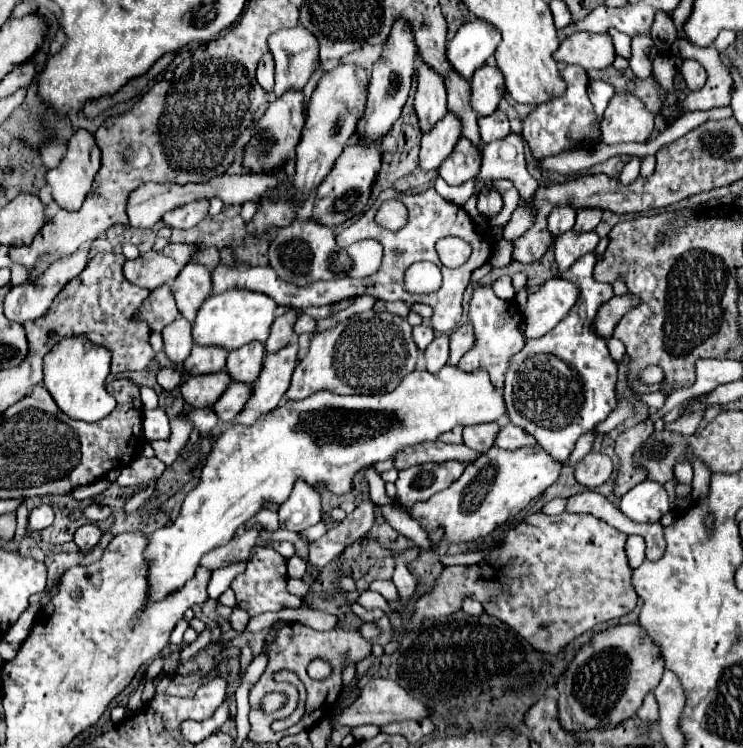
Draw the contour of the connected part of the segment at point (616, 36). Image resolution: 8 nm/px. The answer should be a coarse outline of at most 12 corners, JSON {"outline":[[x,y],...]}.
{"outline":[[616,29],[608,31],[616,55],[630,59],[630,37]]}

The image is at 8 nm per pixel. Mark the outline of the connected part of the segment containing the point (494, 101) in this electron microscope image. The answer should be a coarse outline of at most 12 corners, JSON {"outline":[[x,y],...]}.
{"outline":[[498,67],[472,75],[472,107],[478,115],[496,111],[504,97]]}

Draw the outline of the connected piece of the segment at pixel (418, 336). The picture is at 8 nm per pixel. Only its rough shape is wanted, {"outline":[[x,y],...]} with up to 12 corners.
{"outline":[[414,327],[414,341],[424,353],[434,339],[432,327]]}

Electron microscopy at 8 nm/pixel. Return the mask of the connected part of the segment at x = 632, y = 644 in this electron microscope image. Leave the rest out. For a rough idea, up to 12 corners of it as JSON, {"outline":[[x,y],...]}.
{"outline":[[638,623],[576,651],[558,687],[568,731],[614,727],[664,673]]}

